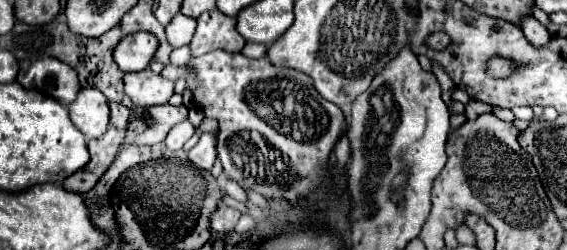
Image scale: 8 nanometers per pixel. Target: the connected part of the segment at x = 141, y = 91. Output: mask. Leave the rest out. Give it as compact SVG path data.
M151 69L127 73L125 75L125 93L137 107L151 107L163 105L175 93L173 81L153 73Z

